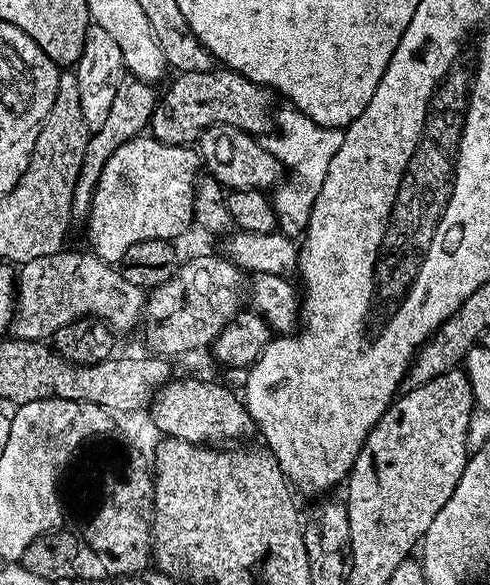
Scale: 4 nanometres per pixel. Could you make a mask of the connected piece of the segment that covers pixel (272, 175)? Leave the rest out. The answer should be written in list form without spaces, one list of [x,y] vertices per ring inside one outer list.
[[[217,123],[198,139],[196,150],[205,174],[221,183],[223,188],[230,191],[265,192],[266,187],[273,188],[282,179],[280,177],[284,174],[284,168],[271,150],[265,146],[262,148],[258,143],[261,142],[246,131]]]

